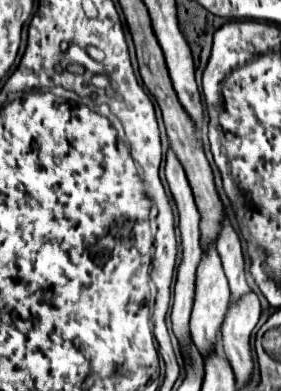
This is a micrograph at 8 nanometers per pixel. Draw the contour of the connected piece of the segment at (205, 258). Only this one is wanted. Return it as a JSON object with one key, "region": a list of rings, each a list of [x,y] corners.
{"region":[[[208,244],[208,248],[202,254],[202,260],[198,264],[198,272],[196,272],[196,294],[194,294],[194,308],[192,308],[192,316],[190,316],[190,334],[194,344],[198,346],[198,350],[202,352],[202,356],[206,356],[206,352],[210,348],[216,346],[218,340],[218,328],[222,326],[222,320],[226,316],[230,304],[230,290],[228,290],[228,280],[224,276],[222,264],[220,264],[220,256],[216,252],[214,244]]]}

